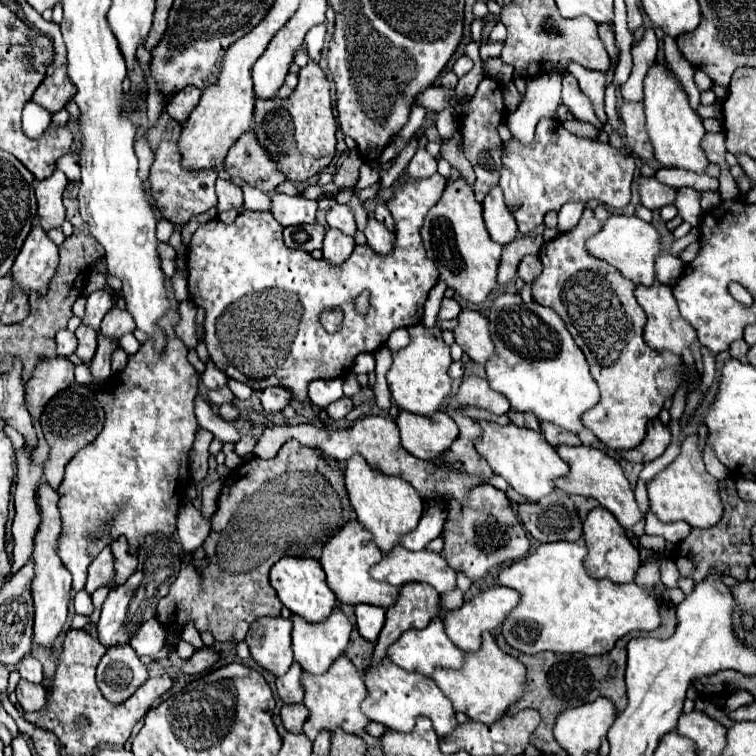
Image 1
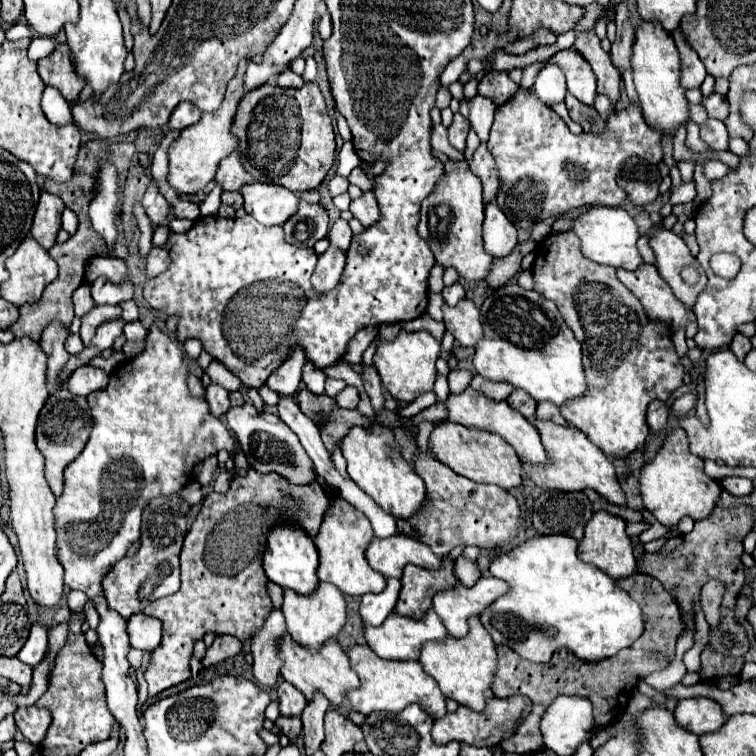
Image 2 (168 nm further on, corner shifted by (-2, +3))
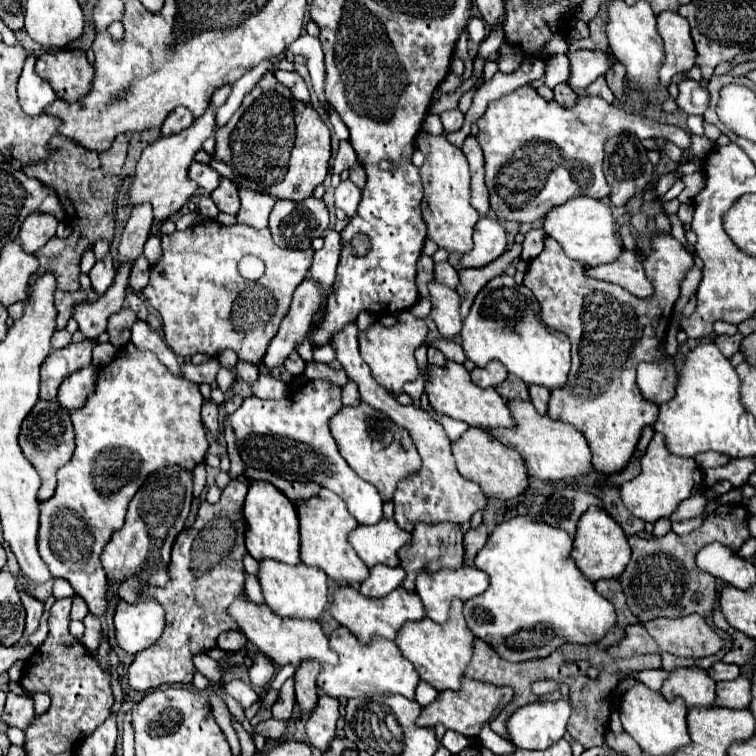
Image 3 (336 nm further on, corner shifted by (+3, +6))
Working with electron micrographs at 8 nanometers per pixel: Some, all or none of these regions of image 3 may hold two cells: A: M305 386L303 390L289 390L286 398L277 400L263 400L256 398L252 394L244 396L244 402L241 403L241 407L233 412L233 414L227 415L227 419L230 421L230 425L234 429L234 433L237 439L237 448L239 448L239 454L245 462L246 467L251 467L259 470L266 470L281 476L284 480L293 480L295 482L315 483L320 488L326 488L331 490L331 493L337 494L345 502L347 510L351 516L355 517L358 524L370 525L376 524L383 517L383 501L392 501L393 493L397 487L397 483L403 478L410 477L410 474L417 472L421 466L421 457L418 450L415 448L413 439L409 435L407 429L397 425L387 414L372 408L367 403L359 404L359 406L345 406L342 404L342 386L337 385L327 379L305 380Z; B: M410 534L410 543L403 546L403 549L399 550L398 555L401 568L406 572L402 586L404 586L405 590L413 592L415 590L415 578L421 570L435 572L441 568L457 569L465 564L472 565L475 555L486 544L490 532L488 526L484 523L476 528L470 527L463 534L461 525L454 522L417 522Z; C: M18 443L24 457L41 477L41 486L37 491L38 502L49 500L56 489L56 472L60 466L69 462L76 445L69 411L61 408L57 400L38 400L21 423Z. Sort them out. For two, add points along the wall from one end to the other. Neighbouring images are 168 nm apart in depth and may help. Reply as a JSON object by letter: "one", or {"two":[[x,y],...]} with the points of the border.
{"A":{"two":[[344,405],[328,420],[330,434],[340,456],[384,500]]},"B":{"two":[[464,534],[465,549],[465,563]]},"C":"one"}

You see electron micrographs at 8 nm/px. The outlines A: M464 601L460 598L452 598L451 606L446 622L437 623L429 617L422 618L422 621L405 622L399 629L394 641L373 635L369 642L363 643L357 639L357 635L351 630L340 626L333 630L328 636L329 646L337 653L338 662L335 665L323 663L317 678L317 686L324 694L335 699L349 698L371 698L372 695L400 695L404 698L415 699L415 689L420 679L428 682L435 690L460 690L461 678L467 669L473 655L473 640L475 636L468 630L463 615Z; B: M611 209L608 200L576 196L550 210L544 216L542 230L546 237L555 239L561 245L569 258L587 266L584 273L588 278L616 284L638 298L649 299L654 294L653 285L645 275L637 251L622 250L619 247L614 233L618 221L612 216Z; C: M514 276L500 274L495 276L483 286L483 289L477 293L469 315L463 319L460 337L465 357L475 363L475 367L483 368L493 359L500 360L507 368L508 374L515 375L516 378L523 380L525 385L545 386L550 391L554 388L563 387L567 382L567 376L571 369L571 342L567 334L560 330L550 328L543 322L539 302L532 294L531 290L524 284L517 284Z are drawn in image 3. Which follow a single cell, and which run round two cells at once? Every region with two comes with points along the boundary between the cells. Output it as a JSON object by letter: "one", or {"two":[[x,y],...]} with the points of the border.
{"A":{"two":[[394,640],[399,652],[414,667],[420,678]]},"B":{"two":[[622,250],[610,262],[598,263],[587,267]]},"C":"one"}

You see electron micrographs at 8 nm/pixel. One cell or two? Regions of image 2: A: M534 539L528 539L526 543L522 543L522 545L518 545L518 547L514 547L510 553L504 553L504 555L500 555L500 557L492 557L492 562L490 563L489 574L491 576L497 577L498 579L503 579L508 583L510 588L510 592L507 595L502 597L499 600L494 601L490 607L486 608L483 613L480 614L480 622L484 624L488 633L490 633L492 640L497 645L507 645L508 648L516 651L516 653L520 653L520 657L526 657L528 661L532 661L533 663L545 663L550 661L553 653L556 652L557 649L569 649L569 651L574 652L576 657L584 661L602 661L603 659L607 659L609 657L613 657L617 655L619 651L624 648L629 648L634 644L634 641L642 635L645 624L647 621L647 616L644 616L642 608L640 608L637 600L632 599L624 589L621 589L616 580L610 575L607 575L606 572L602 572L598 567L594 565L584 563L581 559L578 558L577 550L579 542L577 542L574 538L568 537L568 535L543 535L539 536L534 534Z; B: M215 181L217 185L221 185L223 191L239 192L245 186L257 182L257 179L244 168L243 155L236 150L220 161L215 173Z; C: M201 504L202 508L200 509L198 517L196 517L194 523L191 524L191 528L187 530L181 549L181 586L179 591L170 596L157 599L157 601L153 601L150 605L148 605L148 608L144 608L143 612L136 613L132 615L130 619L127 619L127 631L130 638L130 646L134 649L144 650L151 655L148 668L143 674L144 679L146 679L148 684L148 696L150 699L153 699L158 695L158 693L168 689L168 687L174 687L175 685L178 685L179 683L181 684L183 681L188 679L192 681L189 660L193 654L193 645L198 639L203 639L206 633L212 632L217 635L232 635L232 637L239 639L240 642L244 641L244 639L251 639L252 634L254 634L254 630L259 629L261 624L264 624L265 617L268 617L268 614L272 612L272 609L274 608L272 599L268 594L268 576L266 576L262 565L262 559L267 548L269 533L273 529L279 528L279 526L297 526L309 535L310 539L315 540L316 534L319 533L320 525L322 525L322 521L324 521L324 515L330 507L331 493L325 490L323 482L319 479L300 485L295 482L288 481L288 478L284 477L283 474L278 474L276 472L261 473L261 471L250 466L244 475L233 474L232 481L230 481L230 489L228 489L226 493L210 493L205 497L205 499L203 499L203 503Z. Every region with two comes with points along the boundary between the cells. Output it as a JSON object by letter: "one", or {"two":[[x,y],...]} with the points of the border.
{"A":"one","B":"one","C":{"two":[[142,612],[154,616],[161,623],[162,627],[160,642],[149,652]]}}

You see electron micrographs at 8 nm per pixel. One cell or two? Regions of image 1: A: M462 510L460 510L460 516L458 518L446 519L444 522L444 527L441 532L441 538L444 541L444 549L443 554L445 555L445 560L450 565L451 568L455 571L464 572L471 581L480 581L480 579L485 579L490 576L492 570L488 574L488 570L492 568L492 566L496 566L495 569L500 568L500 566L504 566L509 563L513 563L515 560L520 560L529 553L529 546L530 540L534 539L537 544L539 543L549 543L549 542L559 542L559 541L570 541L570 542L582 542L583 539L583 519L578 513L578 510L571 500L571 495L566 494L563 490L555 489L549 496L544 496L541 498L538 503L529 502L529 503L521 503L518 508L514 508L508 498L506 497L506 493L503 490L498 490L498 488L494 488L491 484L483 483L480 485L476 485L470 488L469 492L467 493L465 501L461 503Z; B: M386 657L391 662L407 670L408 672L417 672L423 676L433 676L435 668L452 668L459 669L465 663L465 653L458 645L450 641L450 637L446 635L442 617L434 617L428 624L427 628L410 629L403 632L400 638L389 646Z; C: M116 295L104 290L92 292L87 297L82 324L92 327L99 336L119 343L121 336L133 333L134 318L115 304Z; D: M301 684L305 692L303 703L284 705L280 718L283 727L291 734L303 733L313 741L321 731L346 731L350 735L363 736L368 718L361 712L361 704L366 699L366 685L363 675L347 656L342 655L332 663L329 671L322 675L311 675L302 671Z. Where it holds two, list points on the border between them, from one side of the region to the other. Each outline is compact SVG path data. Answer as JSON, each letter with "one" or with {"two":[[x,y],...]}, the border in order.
{"A":{"two":[[516,509],[516,515],[531,538]]},"B":"one","C":{"two":[[115,305],[103,316],[99,323],[99,331]]},"D":{"two":[[303,703],[307,710],[307,717],[302,724],[303,732]]}}

